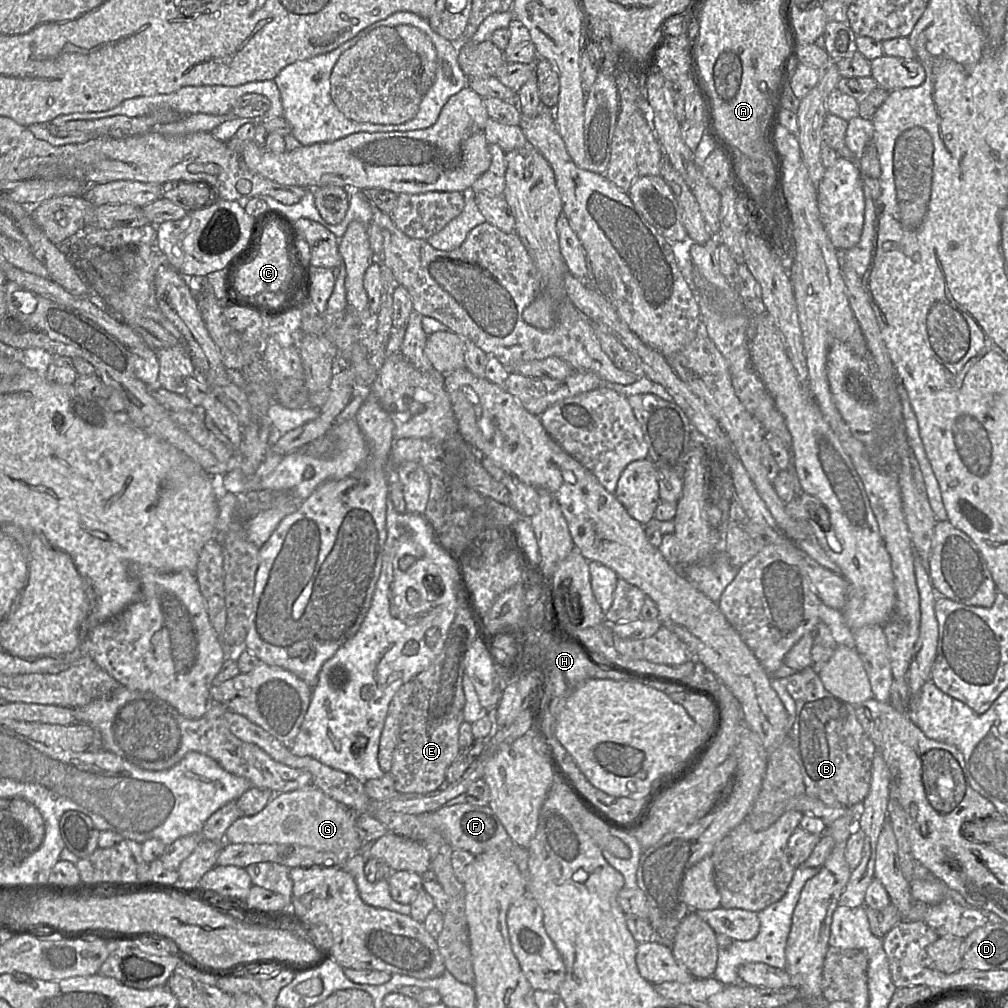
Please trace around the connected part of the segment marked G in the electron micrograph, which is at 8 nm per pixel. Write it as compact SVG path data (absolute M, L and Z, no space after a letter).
M318 788L291 792L272 791L270 801L253 816L238 817L226 830L224 843L298 844L337 855L353 855L363 848L356 829L358 814Z

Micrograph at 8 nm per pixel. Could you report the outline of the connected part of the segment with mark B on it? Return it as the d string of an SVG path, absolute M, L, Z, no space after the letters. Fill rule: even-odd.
M811 667L788 676L786 687L796 705L790 739L797 753L797 762L803 776L805 793L818 798L829 806L860 806L869 792L876 747L859 723L854 705L840 700L828 692L819 674Z

